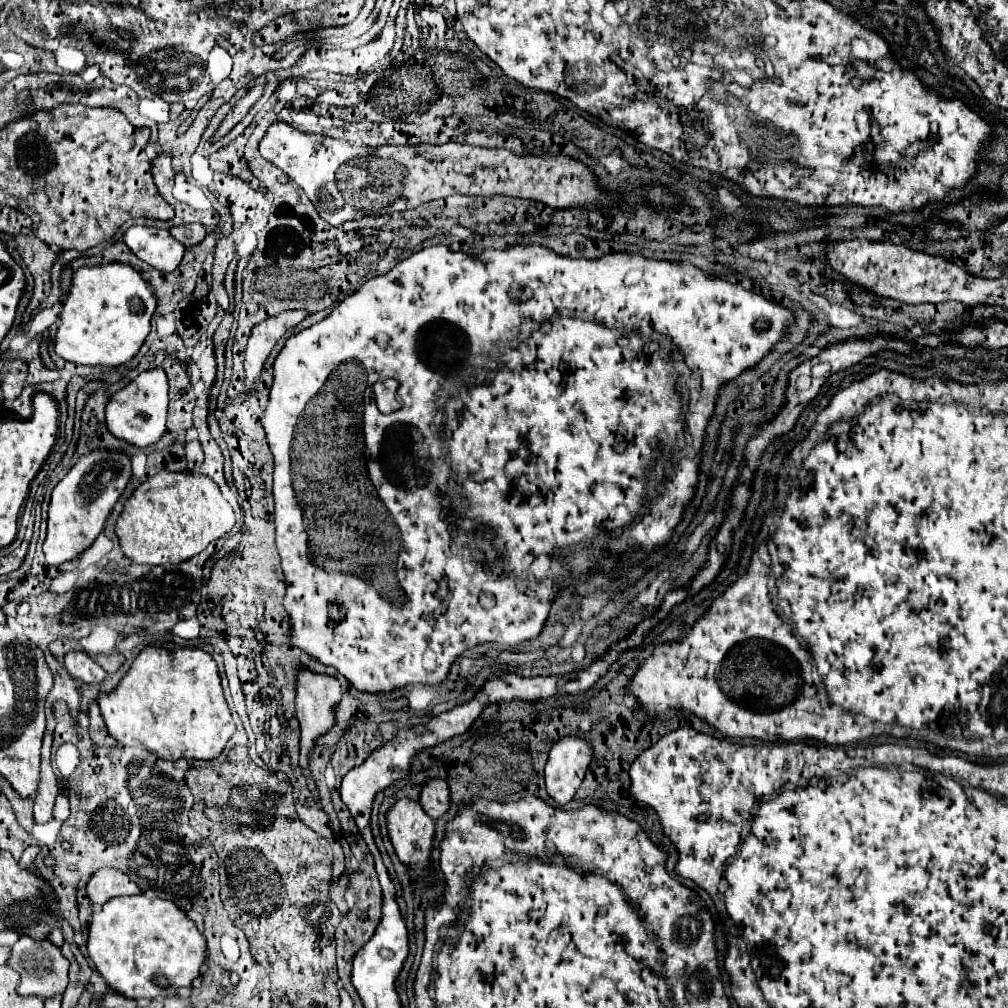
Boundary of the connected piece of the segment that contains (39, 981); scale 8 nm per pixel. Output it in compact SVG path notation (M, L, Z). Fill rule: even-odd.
M23 935L15 945L11 959L7 963L9 967L17 969L21 973L21 995L37 995L41 999L51 999L57 995L63 995L67 983L69 983L69 959L61 953L59 947L55 947L51 941L35 941L27 935Z

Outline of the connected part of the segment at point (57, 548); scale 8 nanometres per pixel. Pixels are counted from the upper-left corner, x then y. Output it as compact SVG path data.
M93 451L83 455L73 469L57 483L51 493L49 519L47 519L47 539L43 543L45 561L49 565L61 565L79 557L95 539L97 523L105 523L115 501L121 497L125 485L131 479L131 459L125 453L99 453Z

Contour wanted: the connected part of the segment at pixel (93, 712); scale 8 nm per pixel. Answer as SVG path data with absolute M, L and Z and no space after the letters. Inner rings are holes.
M91 703L89 707L89 719L91 719L91 739L101 745L101 747L107 747L107 749L115 749L119 743L109 735L107 727L105 727L105 721L101 717L101 711L99 711L99 705L97 703Z

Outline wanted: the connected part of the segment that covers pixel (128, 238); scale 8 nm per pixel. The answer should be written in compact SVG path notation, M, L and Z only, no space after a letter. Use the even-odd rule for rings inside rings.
M133 225L127 229L123 239L141 261L159 271L173 271L185 253L185 245L173 239L167 229Z

